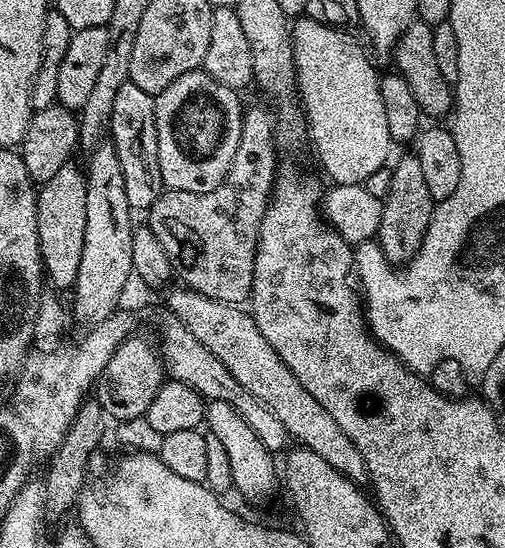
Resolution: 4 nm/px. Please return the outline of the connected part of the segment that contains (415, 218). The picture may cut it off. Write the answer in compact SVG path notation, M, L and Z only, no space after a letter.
M407 154L397 160L391 168L392 182L389 185L388 196L383 200L377 243L390 264L403 266L417 254L437 201L429 194L429 185L425 182L418 158L414 154Z

